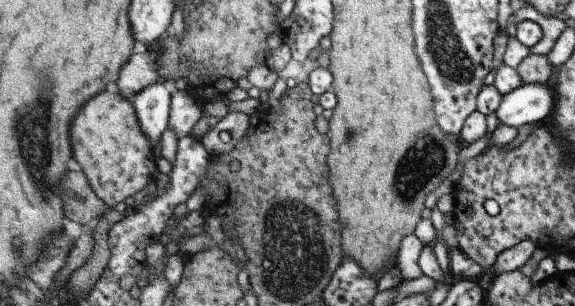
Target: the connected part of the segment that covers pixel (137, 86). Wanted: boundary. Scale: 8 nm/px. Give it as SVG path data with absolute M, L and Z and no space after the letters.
M152 51L135 52L129 62L119 70L117 86L122 97L131 100L132 96L140 92L145 86L159 82L156 74L156 63Z

